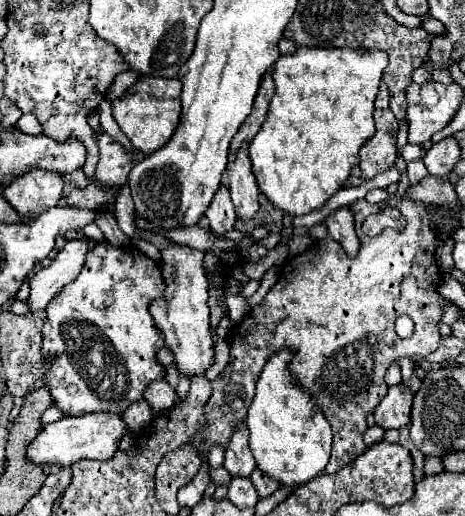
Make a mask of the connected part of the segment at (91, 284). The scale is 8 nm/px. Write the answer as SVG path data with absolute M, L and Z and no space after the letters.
M97 244L87 252L81 274L63 286L63 290L47 304L41 356L49 364L43 384L49 388L53 404L65 416L81 416L89 412L109 412L123 416L125 410L143 398L145 388L165 378L165 366L157 360L157 350L165 344L163 332L155 326L149 312L153 300L165 296L165 280L159 264L137 248L115 248Z

